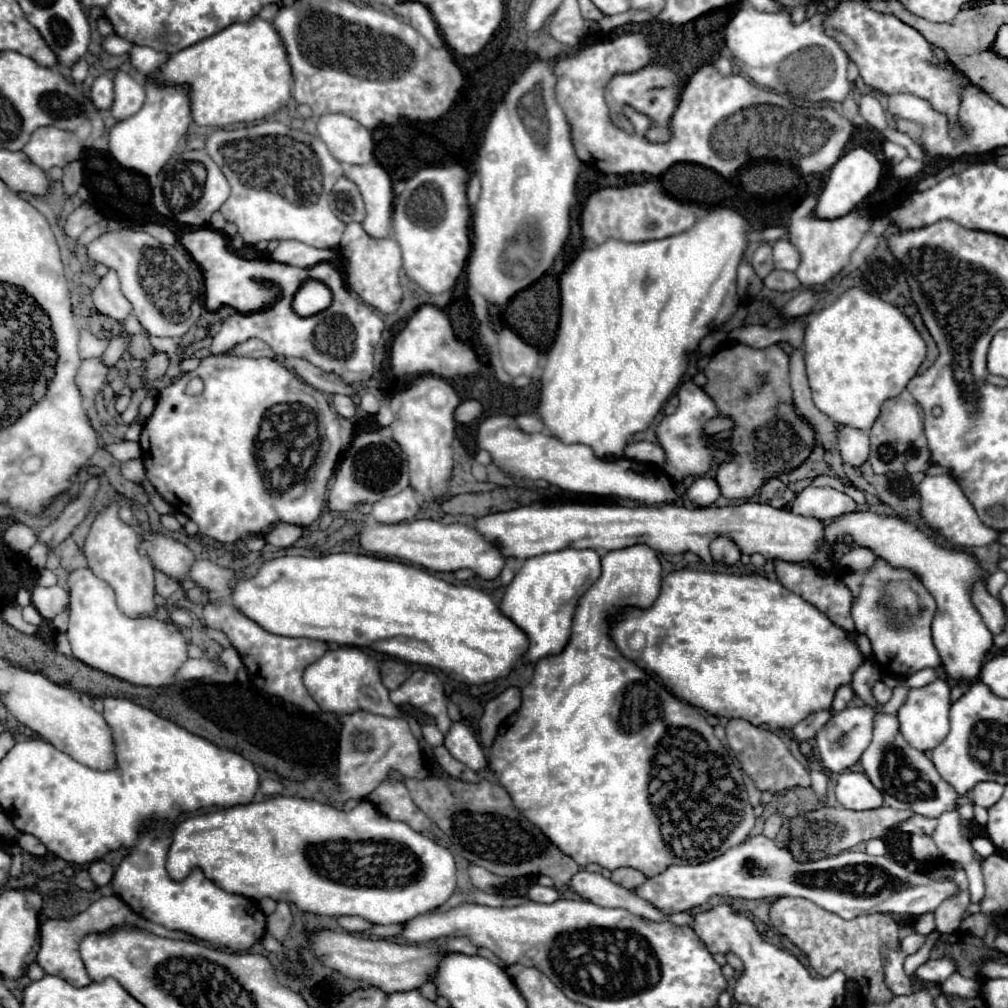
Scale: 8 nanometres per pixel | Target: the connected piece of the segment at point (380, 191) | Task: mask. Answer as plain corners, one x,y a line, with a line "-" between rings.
347,165
345,177
351,179
365,201
367,217
363,229
371,237
391,237
391,215
393,215
393,187
387,171
381,165

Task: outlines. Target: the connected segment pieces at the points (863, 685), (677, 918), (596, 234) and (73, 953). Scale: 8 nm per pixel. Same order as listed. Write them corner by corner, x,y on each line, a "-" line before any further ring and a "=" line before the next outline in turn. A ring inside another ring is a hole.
863,661
863,663
859,665
859,669
855,669
855,673
853,673
853,681
851,681
853,691
855,691
855,693
857,693
869,707
875,707
875,709
879,709
881,705
877,705
877,703
873,701
871,685
873,685
879,677
881,677
881,673
879,673
879,669
875,667
875,663
871,663
871,661
=
579,871
575,873
575,877
571,877
571,881
567,883
567,887
581,895
583,899
601,905
601,907
621,907
631,911
633,915
651,919
651,921
663,921
663,919
671,919
677,925
693,925
693,917
689,913
675,913
665,917
659,909
655,909
653,905
649,905
645,899
637,897
631,889
625,889
621,885
615,885
611,879
603,877
601,873
587,873
587,871
=
653,183
629,185
629,187
607,187
595,191
581,213
581,233
585,239
595,243
603,243
609,237
621,241
651,241
665,239
671,235
679,235
697,221
695,213
689,211
687,205
671,199
663,191
659,191
=
111,895
111,897
103,897
95,903
91,903
83,913
79,913
77,917
73,919
47,919
45,923
39,925
39,935
41,935
41,949
37,953
37,965
49,973
49,975
57,975
61,979
65,979
67,983
71,983
73,987
85,987
91,983
87,971
85,971
85,965
81,961
81,955
79,955
79,943
85,935
91,935
91,933
99,933
99,929
111,929
111,927
121,927
121,925
135,925
139,929
145,929
145,931
151,931
155,935
161,935
161,937
171,937
171,939
185,939
185,941
197,941
193,935
189,933
183,933
183,931
173,931
173,929
167,929
163,925
155,925
153,921
147,921
143,917
139,917
137,913
131,911
131,907
121,901
119,897

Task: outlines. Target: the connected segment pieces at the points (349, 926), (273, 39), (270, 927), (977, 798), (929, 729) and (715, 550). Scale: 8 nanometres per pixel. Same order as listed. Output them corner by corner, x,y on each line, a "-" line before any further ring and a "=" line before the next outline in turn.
341,917
341,919
339,919
339,925
341,925
345,931
349,931
349,933
353,933
353,931
355,931
355,933
361,933
361,931
373,927
373,923
367,921
367,919
363,919
363,917
=
261,17
229,25
213,37
171,55
157,79
171,85
189,83
193,119
205,127
265,119
289,103
293,85
285,45
273,23
=
285,901
277,903
277,909
267,917
267,933
271,933
275,939
283,941
291,925
291,909
=
991,781
977,783
977,785
971,789
971,801
973,801
975,805
981,805
981,807
991,807
991,805
995,805
1001,795
1003,795
1003,785
991,783
=
935,679
933,683
921,687
921,689
909,691
905,705
897,713
897,719
899,719
899,731
911,747
915,747
919,751
931,751
935,745
939,745
939,741
943,741
943,737
947,737
949,707
951,707
949,691
951,691
951,687
945,679
=
715,537
711,541
711,555
713,555
715,563
735,565
741,557
741,551
729,537

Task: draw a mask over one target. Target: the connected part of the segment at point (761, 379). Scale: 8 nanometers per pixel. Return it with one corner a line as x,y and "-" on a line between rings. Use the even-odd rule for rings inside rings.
741,343
723,347
711,357
703,373
707,375
703,391
715,401
719,417
733,421
733,453
717,467
723,497
749,499
771,477
779,477
783,471
791,473
807,461
817,445
817,437
807,421
797,415
789,387
789,357
779,345
765,349
753,349

